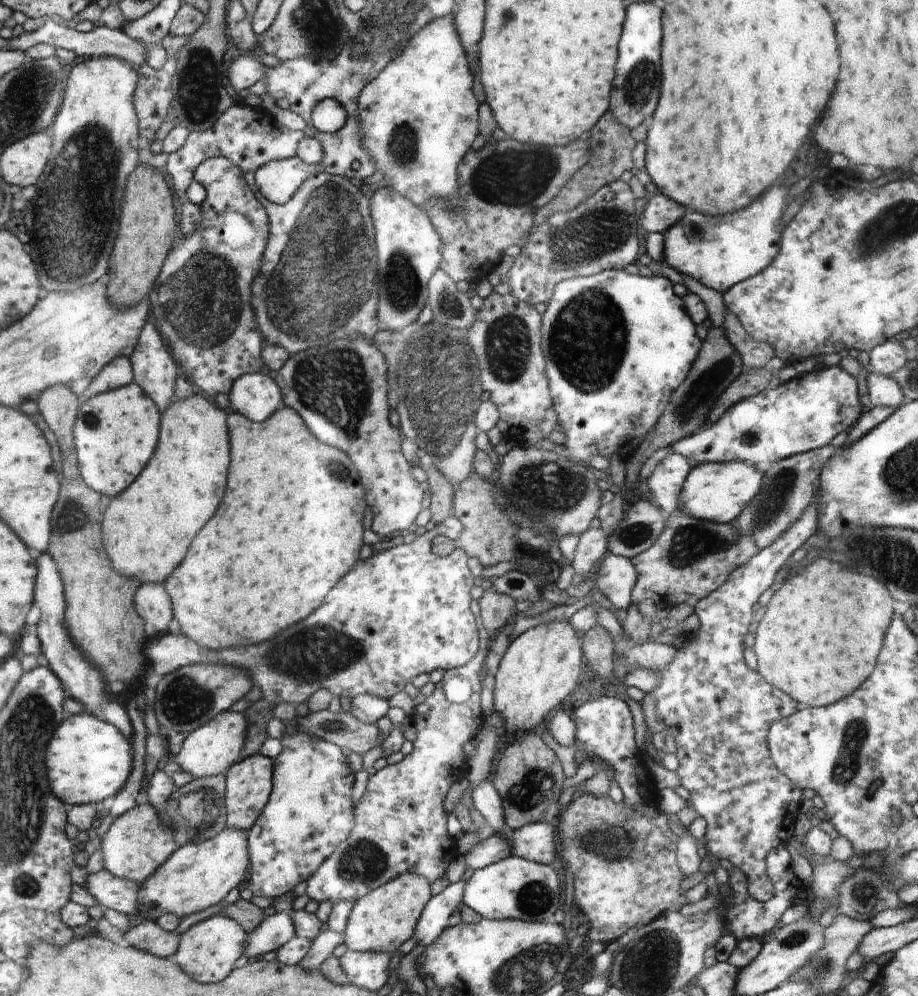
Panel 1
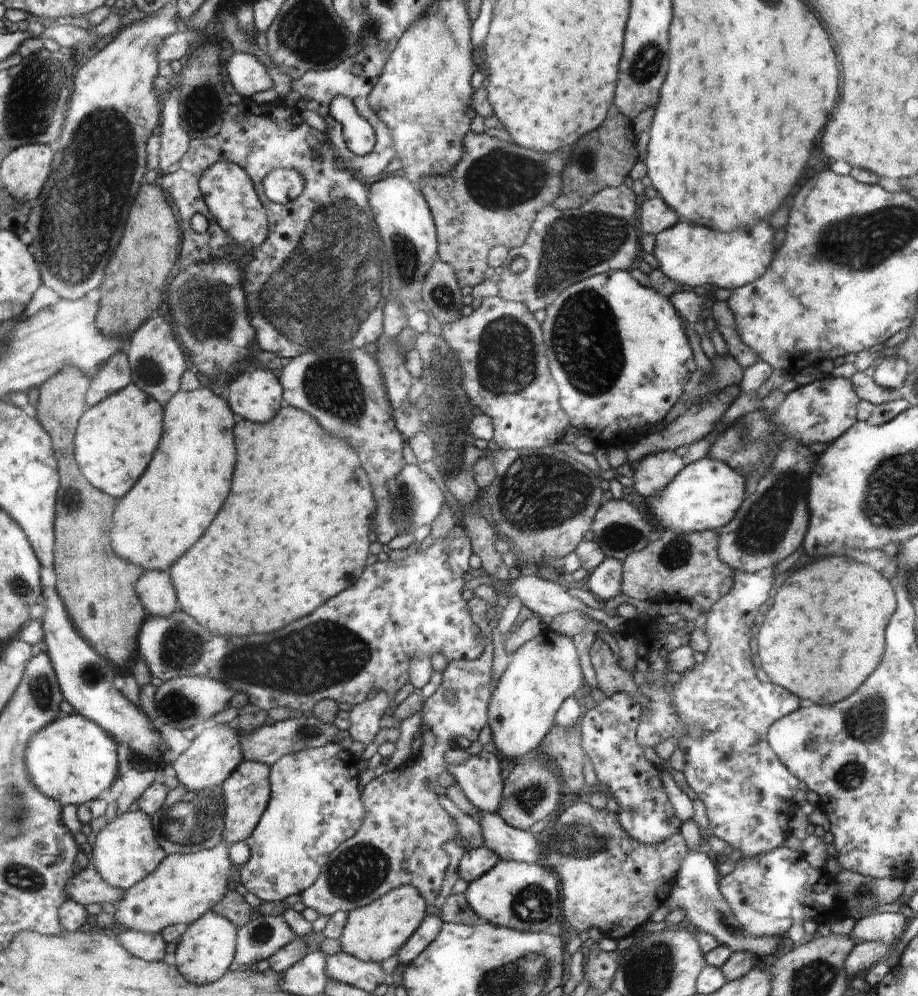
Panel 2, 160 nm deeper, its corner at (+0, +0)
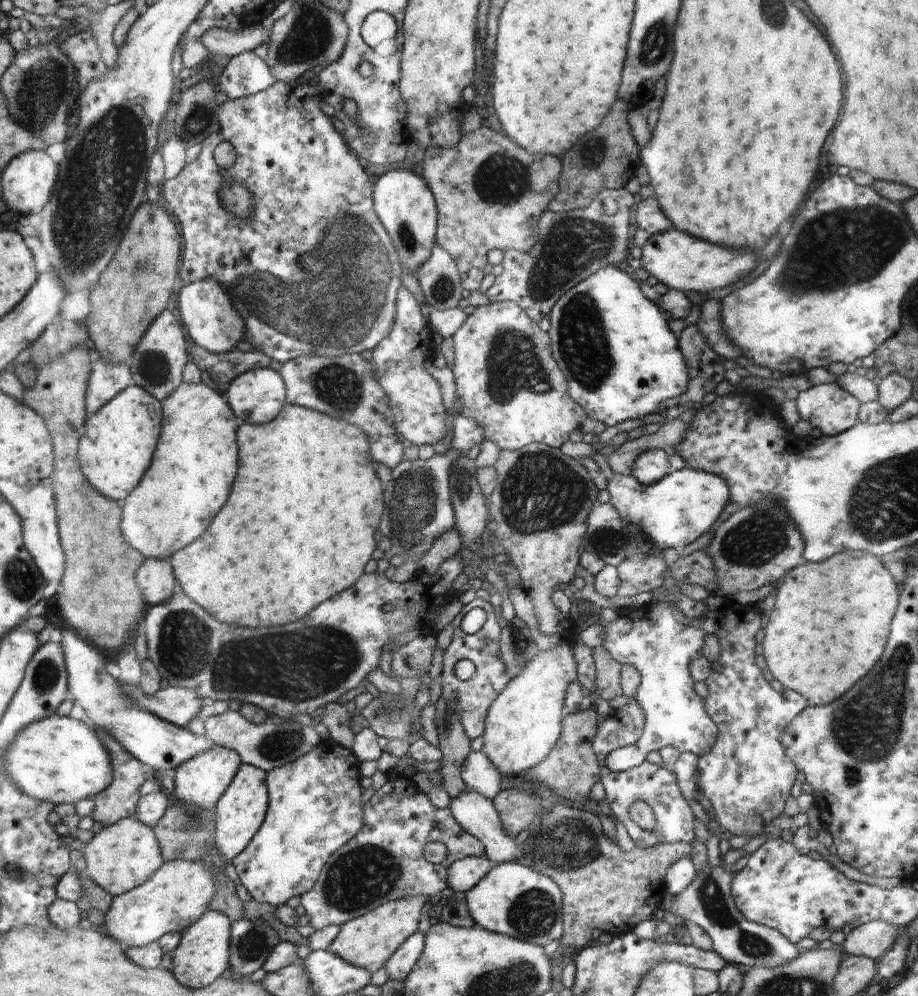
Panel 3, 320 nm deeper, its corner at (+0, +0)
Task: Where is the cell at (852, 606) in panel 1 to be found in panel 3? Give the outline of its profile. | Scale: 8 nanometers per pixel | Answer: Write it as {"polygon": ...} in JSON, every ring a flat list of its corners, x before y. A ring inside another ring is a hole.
{"polygon":[[842,551,820,564,801,564,786,572,786,580,776,592,776,606,768,616,762,655,767,670,785,689,802,694,809,707,824,706,852,688,882,657,890,635,890,620,899,604,900,588,881,559,866,552]]}

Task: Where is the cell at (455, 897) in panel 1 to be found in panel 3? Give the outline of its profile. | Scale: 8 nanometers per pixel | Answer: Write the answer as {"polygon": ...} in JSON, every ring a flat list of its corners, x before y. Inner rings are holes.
{"polygon":[[419,930,406,938,402,945,390,956,386,962,386,972,391,980,403,980,408,977,414,964,422,955,425,946,424,932]]}

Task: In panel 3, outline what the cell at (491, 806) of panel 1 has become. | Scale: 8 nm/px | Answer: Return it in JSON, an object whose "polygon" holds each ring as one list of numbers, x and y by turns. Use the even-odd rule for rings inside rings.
{"polygon":[[472,751,466,756,460,775,468,791,476,792,490,801,494,800,504,788,503,775,483,751]]}

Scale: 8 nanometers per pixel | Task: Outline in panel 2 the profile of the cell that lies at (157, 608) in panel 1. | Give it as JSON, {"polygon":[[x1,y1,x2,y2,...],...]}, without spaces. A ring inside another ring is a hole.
{"polygon":[[200,385,191,391,178,391,164,408,166,436,162,436,162,448,154,452,154,464,142,476,142,484,126,500,118,500,118,516,114,516,114,548,126,560,134,560,148,570,138,584,138,592,152,614,170,614,176,608,170,576,158,570,174,564,210,526,230,494,236,464,232,434,236,414,221,396]]}

